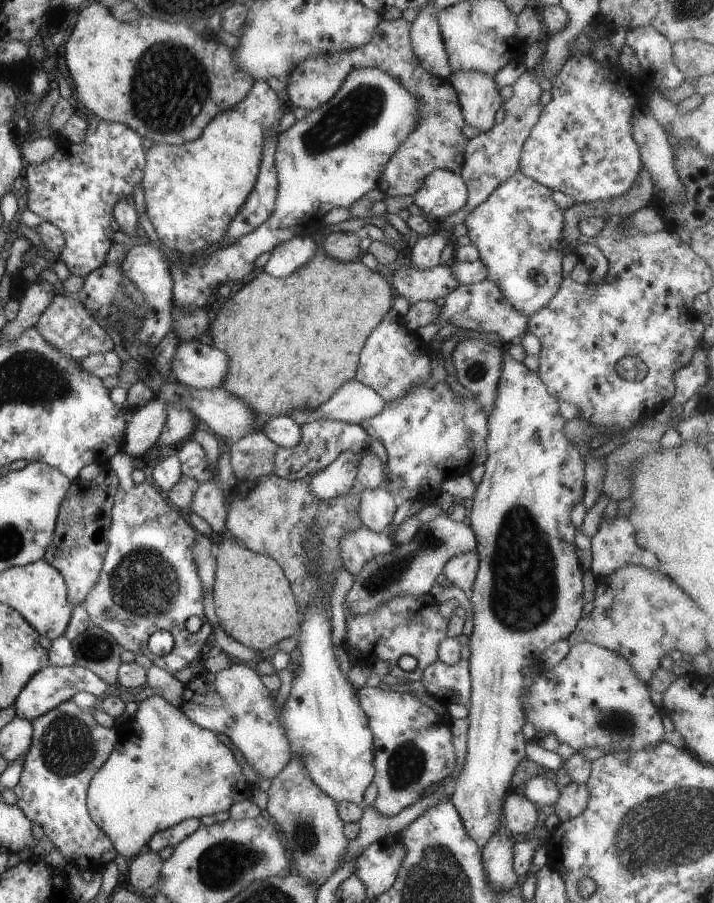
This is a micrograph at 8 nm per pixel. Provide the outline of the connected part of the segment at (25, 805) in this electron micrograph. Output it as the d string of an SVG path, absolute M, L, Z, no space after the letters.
M71 699L60 702L41 716L30 720L32 737L30 747L24 754L22 769L12 788L19 810L44 832L44 838L51 841L58 851L80 871L100 872L115 858L117 851L105 833L91 820L87 812L86 790L95 771L107 760L109 753L117 746L118 727L105 728L94 719L89 709L79 708Z

